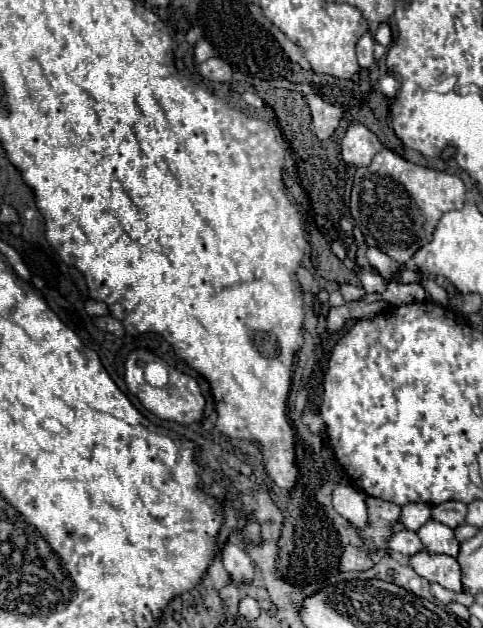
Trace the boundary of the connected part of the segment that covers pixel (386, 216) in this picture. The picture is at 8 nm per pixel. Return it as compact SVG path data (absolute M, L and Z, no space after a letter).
M383 148L369 166L357 168L349 210L367 246L375 246L399 264L405 264L421 246L431 242L437 220L449 210L459 210L463 204L465 184L459 176L417 166Z

